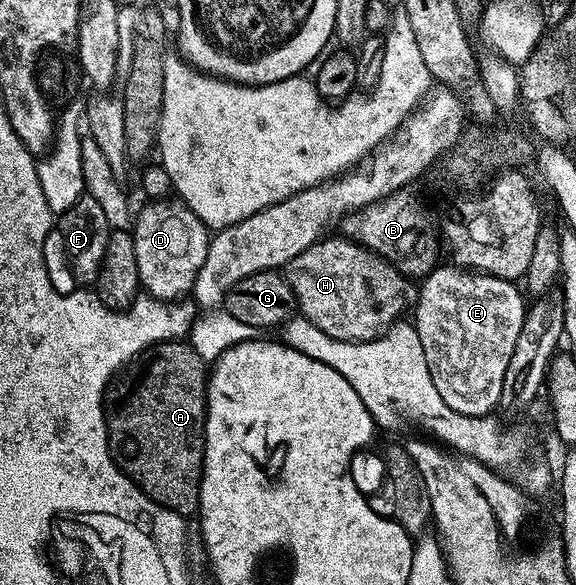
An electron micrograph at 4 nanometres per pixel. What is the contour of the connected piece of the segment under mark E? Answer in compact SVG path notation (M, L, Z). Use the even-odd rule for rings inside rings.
M459 266L451 267L437 267L436 271L431 272L423 283L419 285L418 299L414 309L414 317L416 316L414 327L418 338L422 338L422 350L426 350L426 366L430 366L430 374L434 378L434 386L438 386L438 394L442 394L442 402L446 402L446 406L450 406L450 410L454 410L463 416L483 416L488 418L495 413L492 411L497 411L500 408L502 390L506 386L506 370L510 370L510 358L514 358L514 350L518 346L518 338L524 333L524 318L526 315L526 304L524 308L524 300L526 301L526 296L521 289L521 293L516 289L519 287L511 280L485 276L482 272L465 270Z

